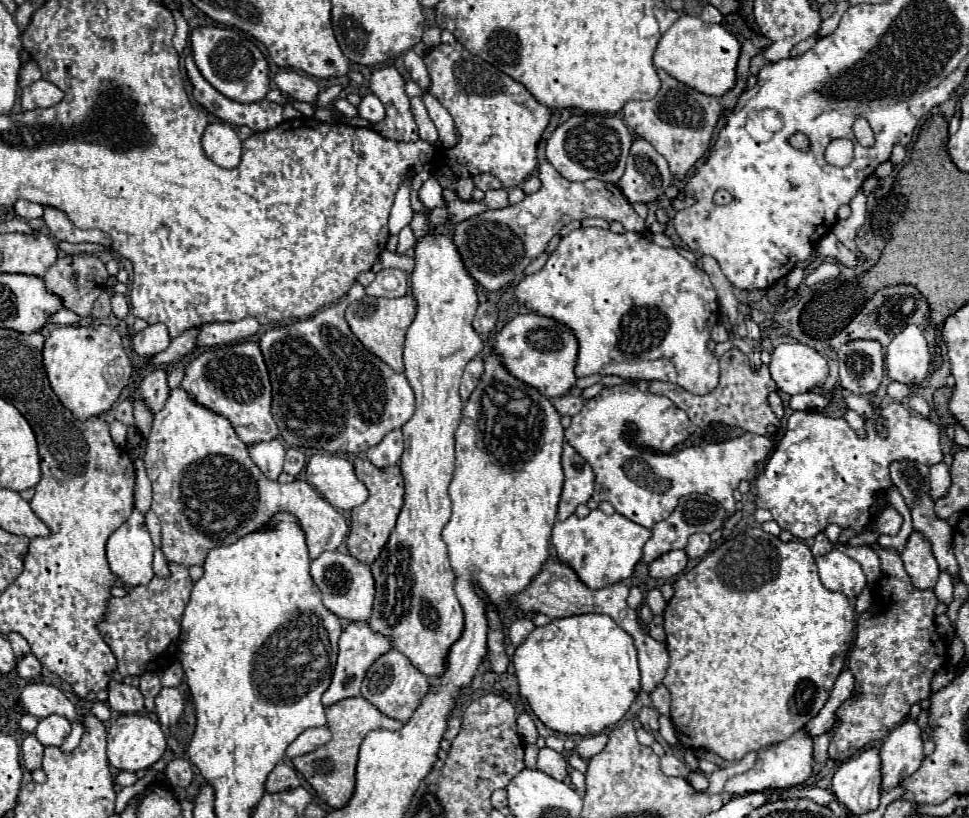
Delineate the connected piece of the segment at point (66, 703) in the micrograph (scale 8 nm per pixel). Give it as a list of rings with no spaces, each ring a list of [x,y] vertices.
[[[29,683],[21,693],[21,703],[25,711],[37,719],[45,719],[53,713],[63,715],[69,721],[75,721],[79,717],[73,703],[53,685]]]

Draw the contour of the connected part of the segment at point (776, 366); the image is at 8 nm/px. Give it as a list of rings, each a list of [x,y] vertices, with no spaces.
[[[785,343],[775,347],[769,369],[777,389],[787,395],[821,387],[829,375],[827,361],[815,349],[801,343]]]

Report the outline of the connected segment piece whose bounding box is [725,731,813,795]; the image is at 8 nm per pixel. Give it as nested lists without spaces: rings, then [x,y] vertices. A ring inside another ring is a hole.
[[[797,731],[791,735],[787,741],[781,741],[777,745],[765,747],[759,751],[759,759],[753,769],[747,773],[735,775],[725,783],[725,793],[729,795],[745,795],[745,793],[755,793],[755,791],[767,791],[767,789],[789,789],[795,785],[805,783],[811,777],[811,737],[805,735],[805,731]]]

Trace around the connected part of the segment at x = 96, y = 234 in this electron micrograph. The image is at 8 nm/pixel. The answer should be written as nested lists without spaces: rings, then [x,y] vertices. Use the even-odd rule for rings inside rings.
[[[45,207],[45,225],[49,227],[51,235],[57,237],[59,241],[69,241],[69,243],[99,243],[99,245],[109,245],[111,237],[99,229],[77,229],[65,213],[61,213],[55,207]]]

